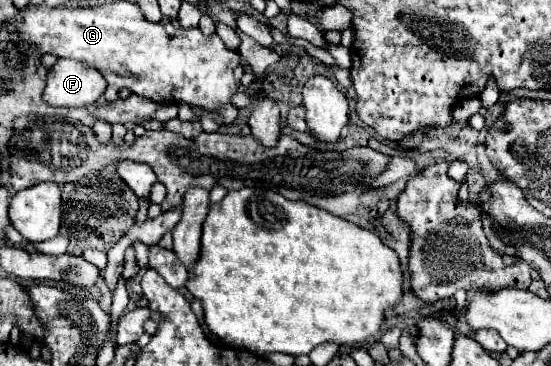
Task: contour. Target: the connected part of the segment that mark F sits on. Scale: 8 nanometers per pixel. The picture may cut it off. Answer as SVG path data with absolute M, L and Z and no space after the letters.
M58 59L50 69L44 101L54 107L84 107L96 103L106 89L104 75L76 59Z

